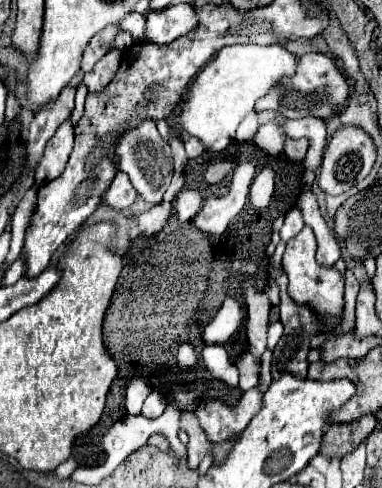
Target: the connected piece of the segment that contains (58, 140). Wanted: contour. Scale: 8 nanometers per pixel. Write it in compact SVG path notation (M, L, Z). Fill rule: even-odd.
M68 119L58 127L56 135L46 143L46 149L34 173L36 187L42 183L50 183L50 179L56 179L64 171L66 159L72 151L72 143L74 143L74 127Z

